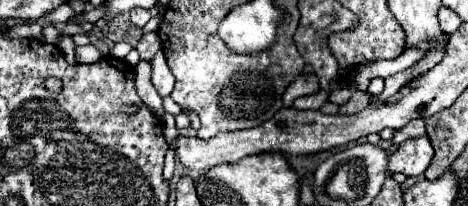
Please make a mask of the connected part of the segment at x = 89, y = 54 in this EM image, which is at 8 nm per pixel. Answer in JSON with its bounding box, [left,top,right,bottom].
[75,44,103,62]

